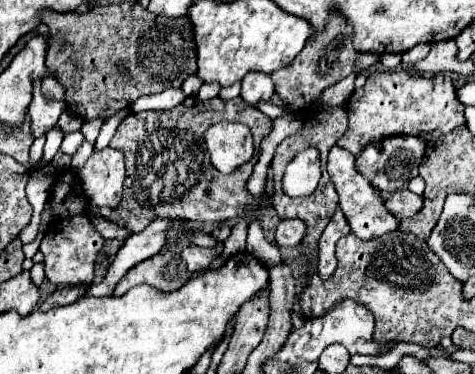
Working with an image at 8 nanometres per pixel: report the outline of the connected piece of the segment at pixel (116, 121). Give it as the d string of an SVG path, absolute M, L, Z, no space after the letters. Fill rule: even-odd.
M129 107L123 108L114 116L106 119L94 145L95 150L101 150L109 146L109 143L116 132L116 129L118 128L120 123L124 120L124 118L128 116L130 111L131 109Z

